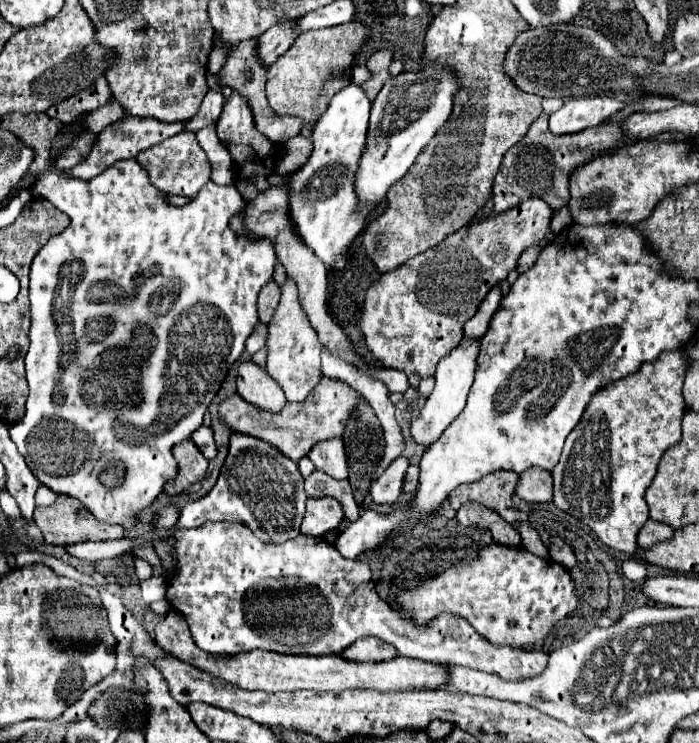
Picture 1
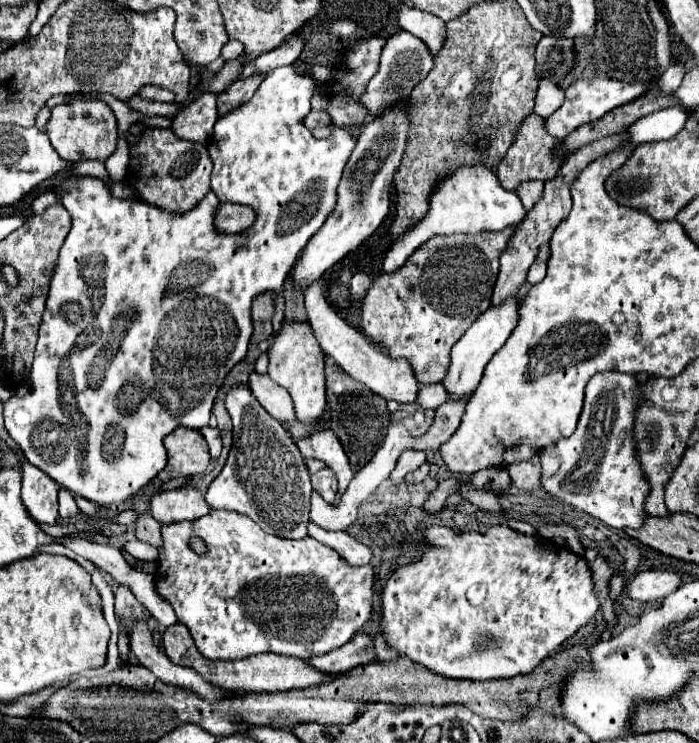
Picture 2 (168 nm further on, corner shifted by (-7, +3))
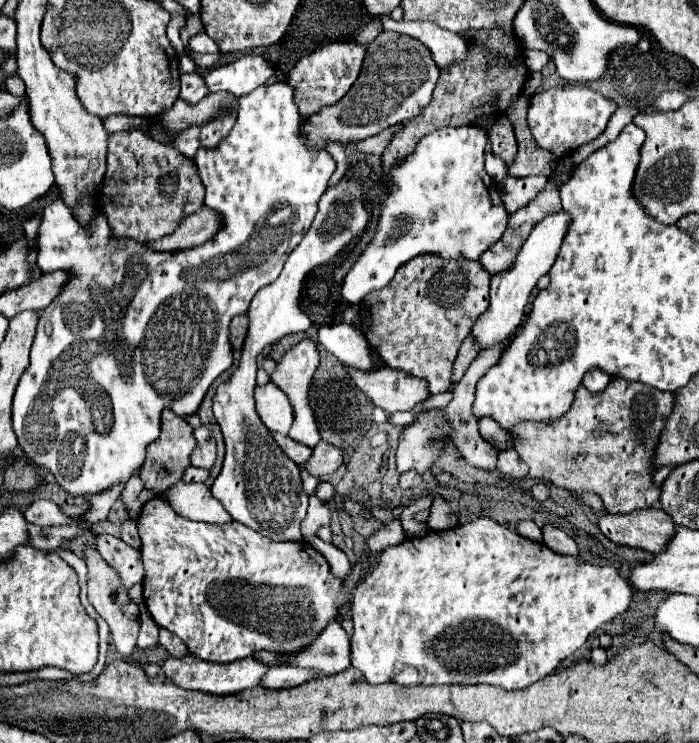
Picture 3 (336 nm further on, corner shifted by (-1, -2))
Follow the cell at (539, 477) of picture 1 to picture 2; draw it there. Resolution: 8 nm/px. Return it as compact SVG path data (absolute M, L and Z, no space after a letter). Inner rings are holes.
M533 455L533 459L523 459L521 463L511 463L507 471L517 489L541 489L541 463L537 455Z

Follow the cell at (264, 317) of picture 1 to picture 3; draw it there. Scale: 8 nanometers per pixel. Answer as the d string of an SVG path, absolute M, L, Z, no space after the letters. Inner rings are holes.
M239 314L231 320L231 344L235 350L243 348L243 342L247 338L247 330L249 330L247 314Z

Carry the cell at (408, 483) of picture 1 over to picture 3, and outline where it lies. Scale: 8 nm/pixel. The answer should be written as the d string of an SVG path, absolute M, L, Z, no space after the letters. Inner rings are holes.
M415 470L405 472L405 474L401 474L401 476L399 476L399 486L401 486L403 490L409 490L409 488L413 488L413 486L421 484L421 482L423 482L423 480L421 480L421 474L417 474Z

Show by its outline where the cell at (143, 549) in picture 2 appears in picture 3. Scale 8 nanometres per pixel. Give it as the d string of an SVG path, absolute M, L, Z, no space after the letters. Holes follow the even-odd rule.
M127 520L127 522L121 526L121 538L123 538L129 546L133 546L135 550L141 550L141 538L139 538L139 534L137 534L137 525L133 520Z

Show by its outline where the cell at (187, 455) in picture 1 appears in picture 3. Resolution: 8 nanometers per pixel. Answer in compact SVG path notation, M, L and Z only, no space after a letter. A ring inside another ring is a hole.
M163 412L161 416L161 436L147 448L147 460L139 472L141 480L145 482L145 488L155 490L157 494L163 494L171 484L177 484L185 470L191 466L191 454L197 446L197 440L193 438L193 428L173 412Z

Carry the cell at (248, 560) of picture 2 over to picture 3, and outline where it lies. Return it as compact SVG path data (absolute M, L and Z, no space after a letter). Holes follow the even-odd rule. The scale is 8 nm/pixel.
M155 496L153 500L149 500L145 506L143 506L143 512L137 520L137 528L139 528L139 536L141 536L141 556L143 556L143 566L145 566L145 582L143 582L143 598L145 598L145 604L147 604L147 610L151 612L153 620L157 626L161 628L167 628L169 632L173 632L175 636L179 636L191 654L207 660L207 662L233 662L233 660L241 660L241 658L247 658L247 656L253 656L261 650L267 650L267 652L273 652L273 654L279 654L279 656L291 656L295 652L301 652L305 650L307 646L311 646L319 632L323 632L323 628L331 622L337 620L339 616L339 610L343 606L347 606L351 602L351 594L347 594L343 590L343 580L333 576L331 568L329 568L329 562L325 560L323 554L317 554L309 544L305 542L273 542L273 540L267 540L265 536L261 536L259 532L239 524L239 522L229 522L229 524L207 524L207 522L191 522L191 520L185 520L181 516L177 516L171 506L161 498L161 496Z

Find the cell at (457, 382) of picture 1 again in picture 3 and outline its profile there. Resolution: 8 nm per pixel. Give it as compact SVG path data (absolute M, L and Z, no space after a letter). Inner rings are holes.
M565 212L561 214L551 214L547 216L547 220L539 222L533 232L529 234L527 242L523 244L515 264L505 270L505 272L499 272L495 276L491 276L491 298L489 298L489 308L479 314L479 318L475 320L473 328L471 328L471 336L473 336L473 342L479 350L485 350L489 346L495 346L499 342L503 342L505 338L509 338L517 326L523 322L523 316L525 316L525 304L529 300L529 294L531 290L535 288L537 280L541 276L545 276L549 272L549 268L553 266L557 254L559 254L559 246L561 246L561 240L567 232L567 226L569 226L569 216Z

